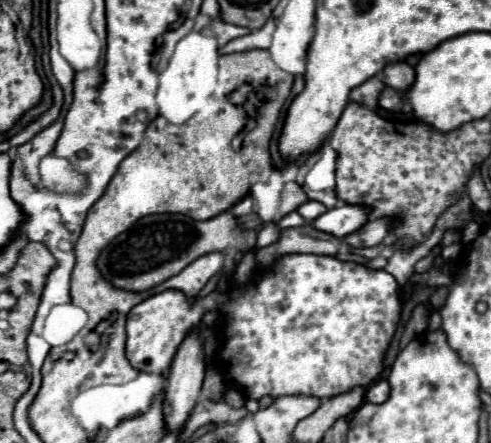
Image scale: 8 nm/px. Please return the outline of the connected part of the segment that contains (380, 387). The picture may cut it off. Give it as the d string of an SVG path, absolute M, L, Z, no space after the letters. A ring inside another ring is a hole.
M377 379L365 393L365 401L369 403L383 403L389 397L389 383L385 379Z

